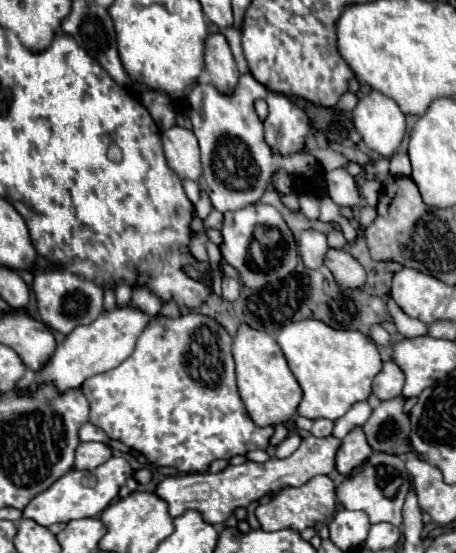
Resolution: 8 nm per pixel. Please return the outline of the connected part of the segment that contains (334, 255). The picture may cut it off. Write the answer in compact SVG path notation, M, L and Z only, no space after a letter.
M329 249L327 257L325 257L325 265L333 273L335 283L339 287L347 287L347 289L363 289L365 287L367 273L365 273L363 265L355 257L351 257L347 251Z

